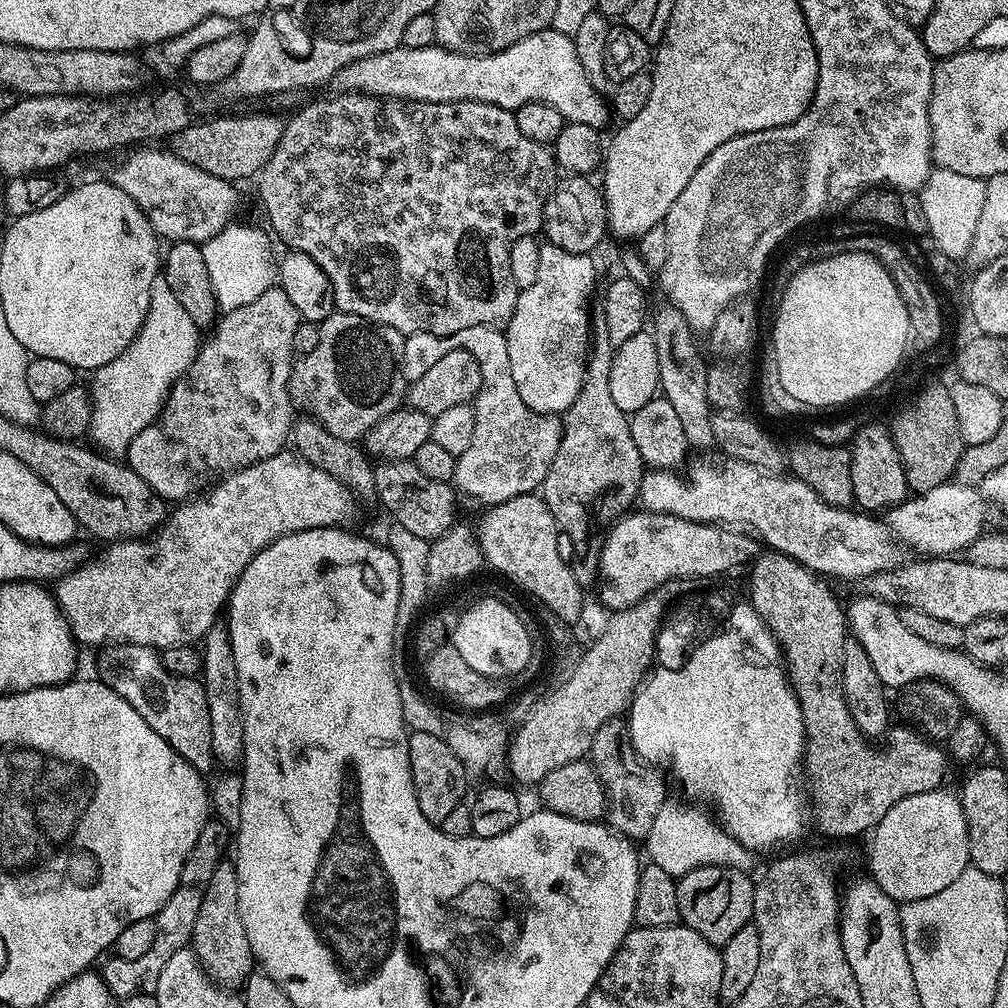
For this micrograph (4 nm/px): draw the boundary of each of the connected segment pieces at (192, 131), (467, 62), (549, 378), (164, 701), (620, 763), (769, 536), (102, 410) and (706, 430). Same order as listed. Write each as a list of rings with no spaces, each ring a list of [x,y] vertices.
[[[244,112],[241,116],[216,116],[213,120],[204,120],[189,124],[186,130],[171,137],[170,148],[177,156],[180,156],[190,166],[198,166],[198,170],[206,170],[214,178],[222,178],[233,182],[259,177],[266,162],[270,162],[270,156],[278,146],[278,142],[284,133],[285,121],[279,120],[272,112]]]
[[[551,26],[540,32],[530,34],[514,46],[506,46],[506,50],[491,52],[485,56],[478,54],[462,54],[452,52],[436,44],[421,48],[405,48],[403,46],[383,52],[370,54],[366,58],[348,64],[334,77],[337,89],[344,92],[363,92],[365,96],[386,96],[390,100],[421,100],[422,102],[486,102],[499,108],[515,110],[530,102],[542,102],[546,106],[554,106],[558,114],[569,124],[582,122],[586,126],[594,126],[604,130],[610,117],[610,104],[604,100],[598,89],[586,78],[582,70],[582,62],[578,62],[578,50],[571,36],[554,30]]]
[[[544,242],[538,254],[538,274],[531,286],[519,289],[514,314],[508,319],[506,335],[510,350],[510,374],[514,374],[514,386],[530,410],[543,416],[556,416],[568,411],[582,390],[584,366],[590,351],[590,315],[588,295],[596,284],[596,264],[588,254],[574,254],[558,246]]]
[[[113,644],[105,647],[100,656],[99,679],[113,690],[182,758],[208,774],[214,768],[214,757],[210,746],[210,714],[206,710],[206,694],[203,683],[196,678],[172,676],[160,661],[157,649],[141,644]]]
[[[620,718],[600,727],[588,754],[607,792],[609,827],[631,840],[647,839],[659,811],[668,802],[665,773],[640,759],[628,737],[628,725]]]
[[[731,458],[721,461],[721,464],[716,460],[696,460],[692,465],[689,463],[688,476],[679,476],[681,473],[676,470],[645,471],[640,482],[639,507],[646,512],[661,512],[699,524],[718,524],[747,532],[771,551],[786,554],[825,578],[837,576],[840,580],[859,582],[867,576],[889,572],[891,568],[897,567],[901,559],[901,549],[883,519],[863,510],[830,506],[825,500],[818,498],[818,494],[814,494],[814,490],[810,490],[806,482],[796,479],[791,474],[780,476],[784,474],[766,472],[763,468],[755,468],[746,462]]]
[[[157,278],[150,290],[148,313],[130,346],[126,346],[118,358],[91,373],[91,443],[101,453],[113,458],[123,457],[138,433],[156,421],[168,401],[172,387],[194,362],[201,343],[202,332],[197,328],[194,318],[186,314],[182,302],[174,298],[174,290],[170,290],[167,282]]]
[[[664,302],[661,305],[661,308],[657,312],[655,309],[650,316],[650,331],[656,337],[658,346],[659,391],[664,398],[669,400],[670,405],[674,406],[689,445],[693,449],[708,447],[711,449],[716,439],[712,429],[714,409],[709,404],[706,394],[709,361],[704,361],[704,356],[696,345],[697,337],[689,328],[686,318],[682,318],[682,314],[673,304]]]

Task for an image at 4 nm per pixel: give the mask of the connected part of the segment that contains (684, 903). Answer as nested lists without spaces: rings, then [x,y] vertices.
[[[698,866],[698,870],[690,870],[686,875],[679,877],[676,882],[678,890],[678,914],[684,927],[694,930],[694,934],[702,934],[706,942],[723,946],[742,930],[742,926],[753,923],[752,911],[754,910],[754,894],[756,884],[748,877],[749,873],[742,868],[722,866]]]

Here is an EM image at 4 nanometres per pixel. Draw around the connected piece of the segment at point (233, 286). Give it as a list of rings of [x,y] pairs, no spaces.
[[[233,222],[227,224],[214,238],[204,241],[202,258],[206,258],[206,274],[210,276],[210,286],[214,290],[216,307],[221,313],[238,310],[238,306],[246,306],[254,302],[254,298],[266,294],[268,288],[274,284],[274,256],[272,260],[272,244],[268,240],[260,240],[260,236],[248,224]]]

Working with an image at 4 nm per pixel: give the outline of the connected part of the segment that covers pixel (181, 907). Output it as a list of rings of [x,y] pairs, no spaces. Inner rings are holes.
[[[181,886],[162,906],[162,910],[157,912],[154,919],[156,921],[156,937],[154,946],[142,954],[142,958],[137,960],[118,960],[108,958],[103,961],[104,970],[102,977],[104,985],[108,987],[108,993],[114,998],[125,996],[136,996],[139,992],[151,993],[158,982],[158,974],[162,974],[162,966],[166,966],[170,954],[174,954],[179,948],[189,947],[194,930],[194,922],[198,920],[198,910],[202,906],[203,891],[200,888],[190,888]]]

